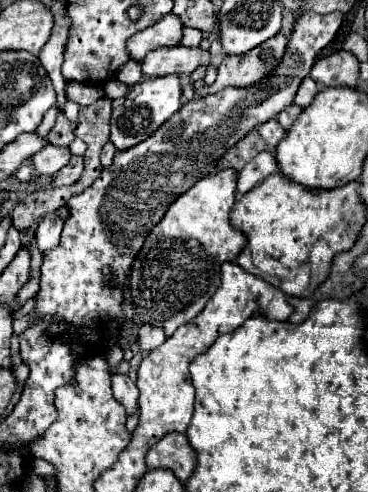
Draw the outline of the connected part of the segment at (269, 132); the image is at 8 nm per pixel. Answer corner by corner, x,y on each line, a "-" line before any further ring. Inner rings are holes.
270,119
268,123
262,123
258,127
258,133
266,141
268,147
276,147
280,143
280,139
284,137
284,129
276,123
276,119

